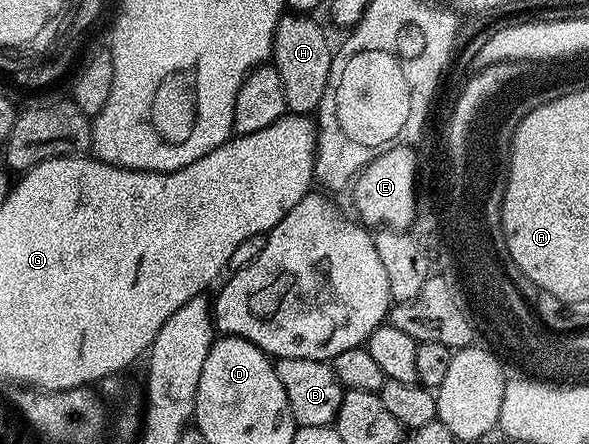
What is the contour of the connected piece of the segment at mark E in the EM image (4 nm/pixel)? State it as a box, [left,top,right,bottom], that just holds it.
[353,143,420,231]

